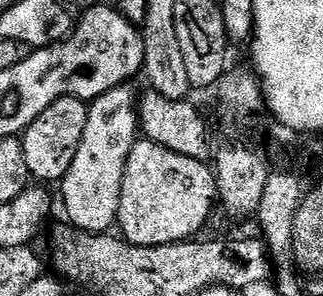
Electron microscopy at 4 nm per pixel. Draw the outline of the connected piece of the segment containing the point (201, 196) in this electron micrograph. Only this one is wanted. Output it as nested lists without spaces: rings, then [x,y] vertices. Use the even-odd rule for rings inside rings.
[[[140,139],[130,151],[126,159],[126,171],[122,175],[118,229],[121,229],[119,232],[123,240],[132,245],[173,245],[179,241],[190,241],[207,223],[212,204],[217,204],[217,201],[216,175],[205,162],[178,155],[153,141]]]

